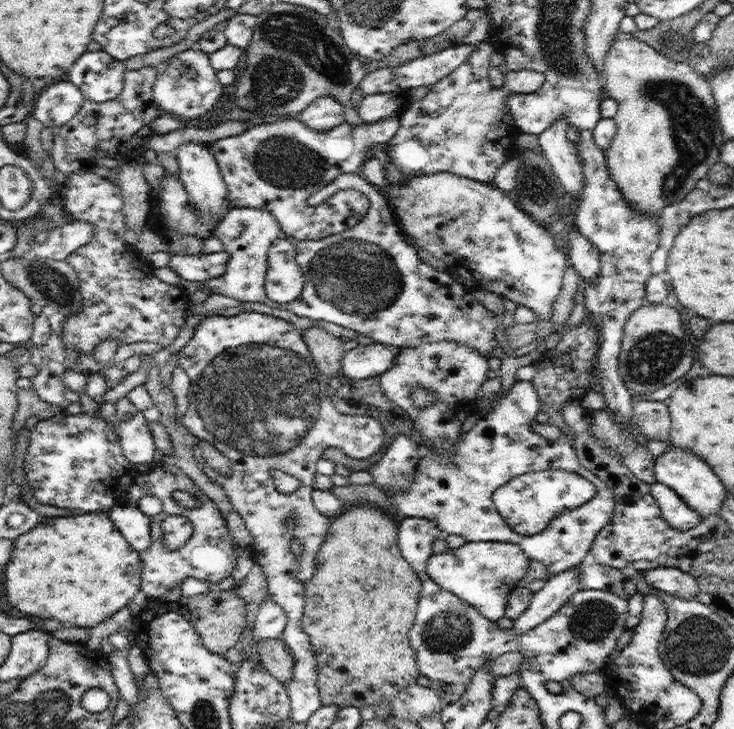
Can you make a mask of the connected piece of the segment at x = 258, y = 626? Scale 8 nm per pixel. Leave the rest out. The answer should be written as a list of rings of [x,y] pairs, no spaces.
[[[268,596],[268,599],[260,603],[255,617],[252,629],[252,638],[255,643],[251,647],[255,648],[256,652],[258,652],[256,644],[260,643],[260,641],[281,638],[286,624],[287,620],[284,609]]]

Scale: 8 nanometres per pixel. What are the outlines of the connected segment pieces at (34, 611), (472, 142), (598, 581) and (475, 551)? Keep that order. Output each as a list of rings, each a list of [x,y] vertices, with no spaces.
[[[88,512],[69,516],[44,517],[36,528],[15,538],[12,562],[6,565],[4,594],[10,604],[34,620],[54,620],[60,627],[91,629],[114,616],[130,604],[141,589],[142,560],[140,553],[120,534],[106,512]]]
[[[483,41],[474,45],[474,52],[466,62],[452,71],[442,80],[431,86],[430,92],[420,100],[407,102],[401,114],[400,126],[396,134],[387,142],[386,160],[407,176],[420,176],[436,172],[452,172],[468,179],[490,183],[502,164],[520,153],[514,140],[522,134],[516,125],[507,104],[508,94],[528,94],[538,90],[545,76],[536,71],[509,71],[504,78],[502,87],[494,87],[489,78],[490,56],[494,52],[492,42]]]
[[[590,552],[578,567],[581,589],[606,590],[624,598],[629,598],[637,591],[634,582],[626,578],[620,569],[600,564]]]
[[[466,541],[455,549],[434,553],[426,565],[426,574],[444,590],[456,594],[464,602],[474,606],[488,620],[496,622],[504,616],[504,610],[514,584],[528,572],[530,559],[522,547],[509,542]]]

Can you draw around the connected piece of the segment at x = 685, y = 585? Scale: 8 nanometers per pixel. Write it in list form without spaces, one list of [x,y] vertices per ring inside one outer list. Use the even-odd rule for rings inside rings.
[[[660,566],[652,570],[640,570],[640,572],[648,585],[672,596],[678,596],[682,600],[694,600],[700,592],[696,578],[679,568]]]

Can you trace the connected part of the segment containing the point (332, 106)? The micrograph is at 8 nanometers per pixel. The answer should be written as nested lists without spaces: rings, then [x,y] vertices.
[[[332,96],[316,98],[301,112],[301,121],[318,132],[332,130],[344,122],[345,111]]]

